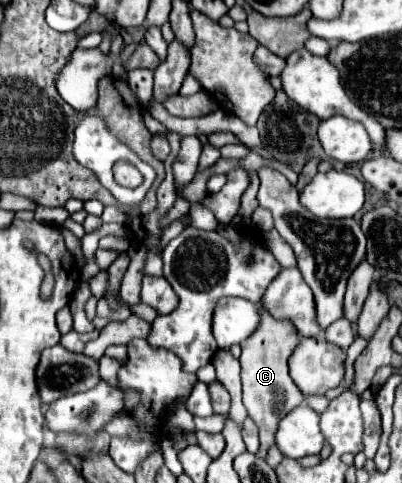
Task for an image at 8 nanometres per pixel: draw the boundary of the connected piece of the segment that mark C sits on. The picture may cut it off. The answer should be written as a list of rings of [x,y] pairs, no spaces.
[[[267,310],[261,312],[261,326],[255,330],[255,334],[251,334],[251,338],[241,342],[243,352],[239,360],[241,360],[243,404],[247,408],[249,418],[259,428],[261,448],[257,456],[263,460],[267,458],[267,450],[275,446],[275,432],[283,416],[303,402],[303,394],[301,390],[297,390],[287,368],[287,360],[293,352],[293,346],[297,346],[297,332],[289,326],[289,322],[275,322],[275,318]]]

